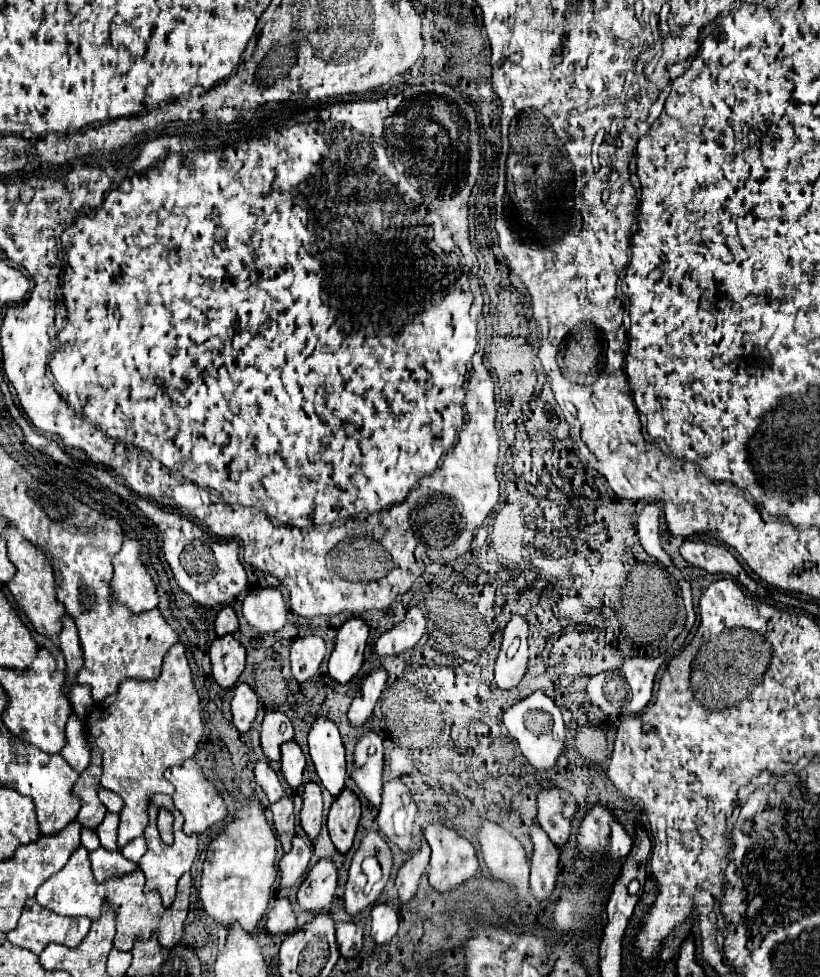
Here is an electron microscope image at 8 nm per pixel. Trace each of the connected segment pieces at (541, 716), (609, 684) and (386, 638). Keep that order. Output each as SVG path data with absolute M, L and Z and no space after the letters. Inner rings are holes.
M533 692L531 696L513 704L503 714L503 724L509 730L509 734L519 742L523 756L539 772L551 770L565 750L565 726L563 726L563 718L561 718L561 710L543 692Z
M662 654L656 658L625 658L623 666L613 672L601 672L593 676L587 684L587 694L593 706L597 706L607 718L611 716L637 716L643 712L643 708L651 700L653 680L659 670L659 666L665 663L669 654Z
M411 608L401 624L393 626L391 630L379 636L375 644L375 652L379 656L393 656L413 648L419 642L419 638L425 634L425 624L427 620L423 612L419 608Z

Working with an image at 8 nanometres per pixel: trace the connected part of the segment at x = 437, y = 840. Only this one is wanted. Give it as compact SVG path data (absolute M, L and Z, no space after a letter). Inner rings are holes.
M429 826L425 830L425 838L431 846L431 862L429 862L427 874L429 874L429 884L431 884L433 890L437 890L441 894L451 892L457 886L465 884L467 880L471 880L479 874L479 862L477 862L475 848L459 832L451 830L451 828L445 828L445 826Z

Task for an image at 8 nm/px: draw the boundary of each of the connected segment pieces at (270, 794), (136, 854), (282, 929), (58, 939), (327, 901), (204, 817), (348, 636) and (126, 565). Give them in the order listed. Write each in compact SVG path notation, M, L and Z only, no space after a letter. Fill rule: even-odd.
M257 762L255 764L255 778L261 784L261 788L265 790L269 802L281 800L281 796L285 796L285 790L279 782L279 776L275 774L275 770L267 762Z
M139 836L139 838L131 840L129 844L125 844L125 848L121 850L121 854L123 854L127 860L137 862L137 860L145 854L145 850L147 850L147 842L143 840L143 836Z
M279 898L273 908L267 914L265 920L265 932L269 936L279 936L279 934L291 934L295 930L295 914L291 910L291 904L287 898Z
M35 898L27 900L23 914L19 918L17 928L7 932L11 944L19 948L27 948L35 954L41 954L43 948L51 942L75 948L87 936L91 920L83 918L67 918L55 912L47 912L37 904Z
M323 858L309 870L303 884L299 886L297 904L303 912L321 914L331 906L335 888L337 888L337 870L331 860Z
M191 758L191 760L185 760L181 766L175 766L171 768L171 774L169 774L169 780L171 784L175 786L175 794L173 794L173 802L175 802L175 808L183 814L185 818L185 824L183 824L183 832L187 834L201 834L205 832L211 824L223 820L227 816L227 806L223 802L223 798L219 796L219 792L213 788L213 784L205 778L201 766Z
M351 618L341 626L335 640L335 650L329 658L329 676L335 682L347 684L361 670L367 636L369 628L359 618Z
M125 536L123 548L113 556L113 578L109 582L111 602L127 606L133 614L153 610L159 602L155 584L139 560L139 542Z

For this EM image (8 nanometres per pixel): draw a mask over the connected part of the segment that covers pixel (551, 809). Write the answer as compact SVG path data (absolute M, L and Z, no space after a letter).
M543 790L537 794L537 822L547 832L557 848L563 848L571 836L573 818L565 816L565 806L575 804L575 798L565 790Z

